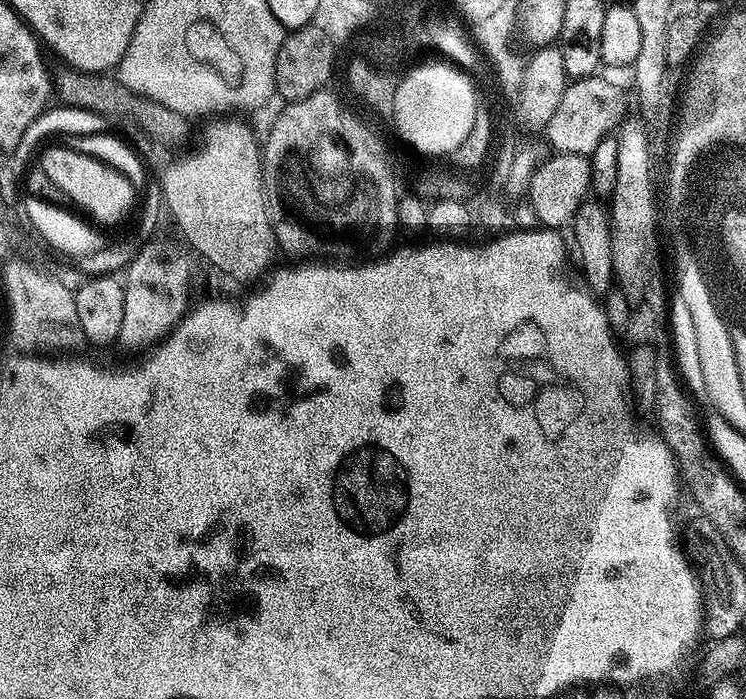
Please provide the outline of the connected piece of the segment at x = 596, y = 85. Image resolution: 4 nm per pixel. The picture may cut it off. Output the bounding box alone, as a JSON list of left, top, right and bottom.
[546,74,628,157]

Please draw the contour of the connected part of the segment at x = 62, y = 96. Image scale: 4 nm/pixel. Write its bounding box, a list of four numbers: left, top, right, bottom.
[54,66,190,150]

